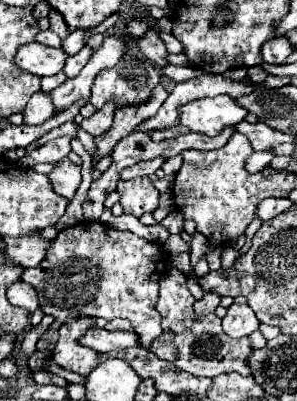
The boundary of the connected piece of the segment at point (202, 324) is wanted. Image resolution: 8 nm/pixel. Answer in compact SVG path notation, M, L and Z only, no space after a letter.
M167 269L161 277L159 287L159 299L155 309L161 313L161 327L163 333L151 343L151 353L155 353L159 359L171 361L177 369L187 371L197 377L217 377L221 373L243 373L251 375L247 369L247 363L243 361L247 353L251 353L249 339L231 339L223 333L221 319L211 313L207 317L197 317L191 307L193 295L187 289L187 277L185 273L177 269Z

